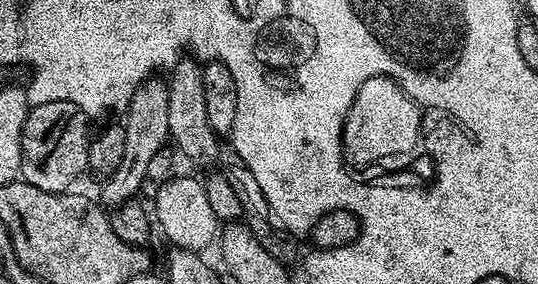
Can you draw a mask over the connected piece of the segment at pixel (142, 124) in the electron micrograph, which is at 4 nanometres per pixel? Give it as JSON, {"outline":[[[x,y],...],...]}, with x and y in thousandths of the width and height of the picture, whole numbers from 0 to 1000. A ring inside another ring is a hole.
{"outline":[[[281,278],[268,289],[245,335],[238,377],[230,387],[230,546],[223,560],[223,588],[208,602],[204,623],[188,641],[191,725],[217,729],[230,711],[255,697],[258,665],[268,644],[268,623],[275,606],[275,574],[288,556],[290,539],[310,521],[316,496],[312,461],[312,296],[307,282]]]}

